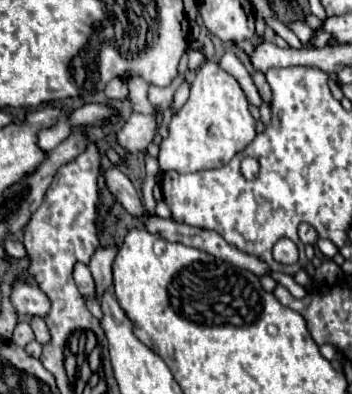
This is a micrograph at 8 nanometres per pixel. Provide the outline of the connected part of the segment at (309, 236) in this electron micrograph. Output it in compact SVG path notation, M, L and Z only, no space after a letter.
M302 223L302 225L298 227L298 235L300 235L300 241L302 241L302 243L310 243L310 245L314 245L316 239L318 239L316 229L314 229L312 225L308 225L308 223Z

